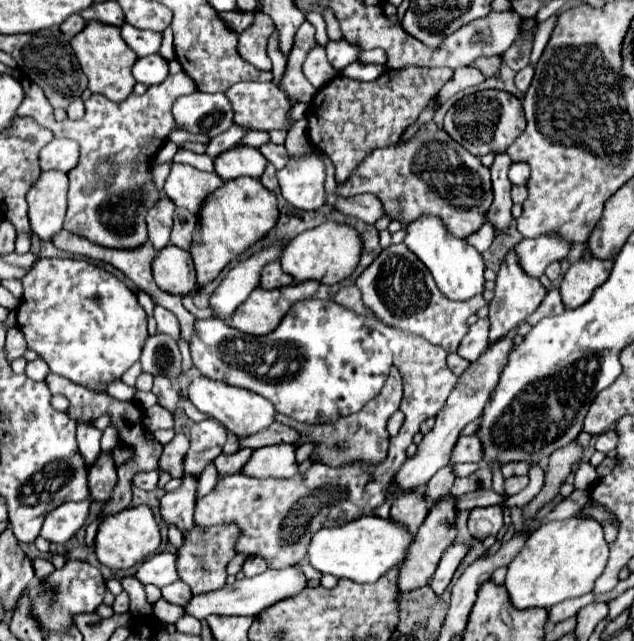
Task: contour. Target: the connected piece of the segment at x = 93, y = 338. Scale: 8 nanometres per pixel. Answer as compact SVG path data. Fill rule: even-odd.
M40 258L32 270L22 278L24 296L18 306L18 326L26 336L28 348L38 352L54 374L102 392L104 384L118 380L142 354L146 332L146 312L138 302L134 290L130 290L120 278L88 260L72 258Z

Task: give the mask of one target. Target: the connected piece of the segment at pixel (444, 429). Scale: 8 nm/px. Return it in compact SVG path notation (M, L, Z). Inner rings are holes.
M510 332L506 334L504 338L496 340L476 362L472 362L466 372L458 378L458 384L456 388L452 390L452 394L448 396L444 408L438 412L436 416L436 424L434 428L422 438L422 442L418 444L418 452L408 458L408 462L400 468L400 472L396 474L394 482L398 486L400 492L404 490L412 490L412 488L418 488L422 484L426 484L442 466L446 466L450 462L450 454L452 454L452 448L456 446L456 440L460 438L460 432L462 428L476 420L482 410L484 410L484 404L488 402L488 396L492 394L492 388L496 388L496 380L500 378L500 368L504 368L506 364L506 358L508 358L508 352L512 352L514 348L514 336L516 332Z

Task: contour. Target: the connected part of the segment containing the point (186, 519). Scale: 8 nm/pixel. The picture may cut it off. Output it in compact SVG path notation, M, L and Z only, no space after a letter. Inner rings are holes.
M184 476L182 486L174 492L166 492L160 500L162 520L176 526L180 532L190 532L194 528L194 504L196 504L198 478Z

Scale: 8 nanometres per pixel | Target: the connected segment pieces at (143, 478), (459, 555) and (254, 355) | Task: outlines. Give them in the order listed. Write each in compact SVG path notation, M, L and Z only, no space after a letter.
M158 470L140 472L140 474L136 474L136 478L134 478L134 486L142 488L142 490L154 490L154 488L156 488L156 482L158 482Z
M454 544L454 546L450 546L450 548L444 552L444 556L442 556L442 560L440 560L440 564L438 564L436 572L434 572L434 578L430 580L430 586L434 588L434 592L436 592L438 596L440 596L440 594L446 590L446 586L450 584L456 568L462 564L462 560L466 558L468 550L470 550L468 544Z
M318 298L296 302L294 308L286 312L282 324L278 324L278 328L266 336L242 334L230 328L226 322L214 318L196 320L190 352L194 366L210 380L220 380L224 384L256 392L268 398L276 412L308 424L334 422L342 416L358 412L368 400L372 400L372 396L376 396L376 392L380 392L392 368L392 350L388 348L386 336L380 336L380 332L368 328L364 318L356 312L332 300Z

